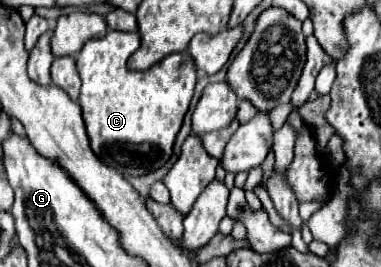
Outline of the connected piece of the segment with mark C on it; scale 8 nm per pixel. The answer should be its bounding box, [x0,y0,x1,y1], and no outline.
[78,31,196,177]

